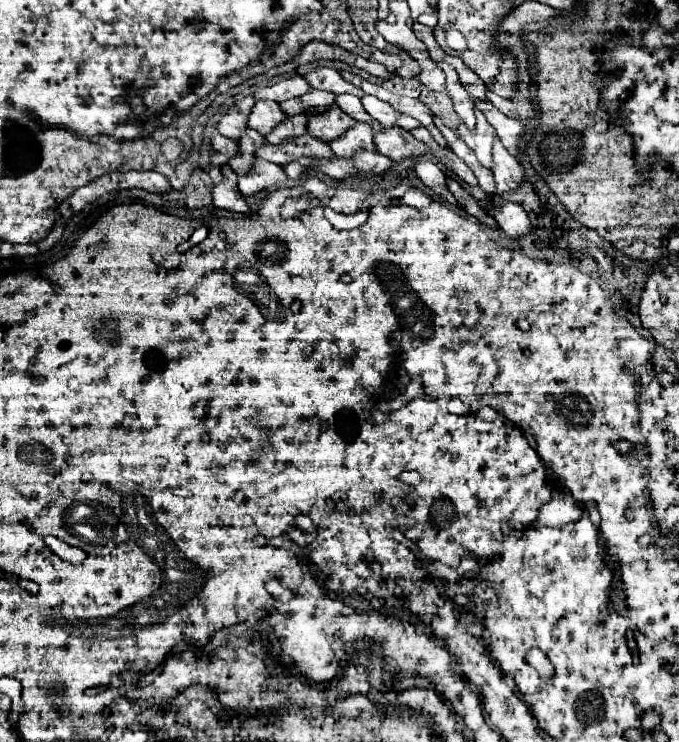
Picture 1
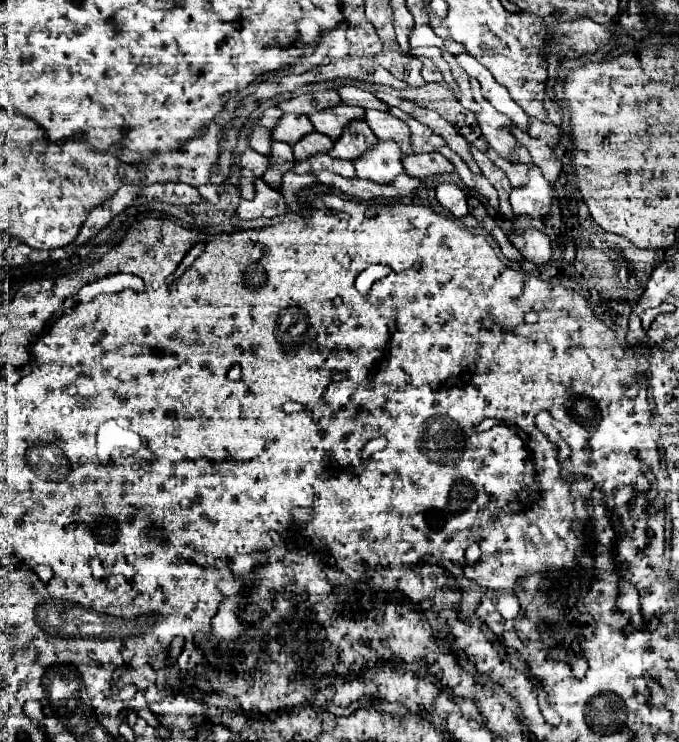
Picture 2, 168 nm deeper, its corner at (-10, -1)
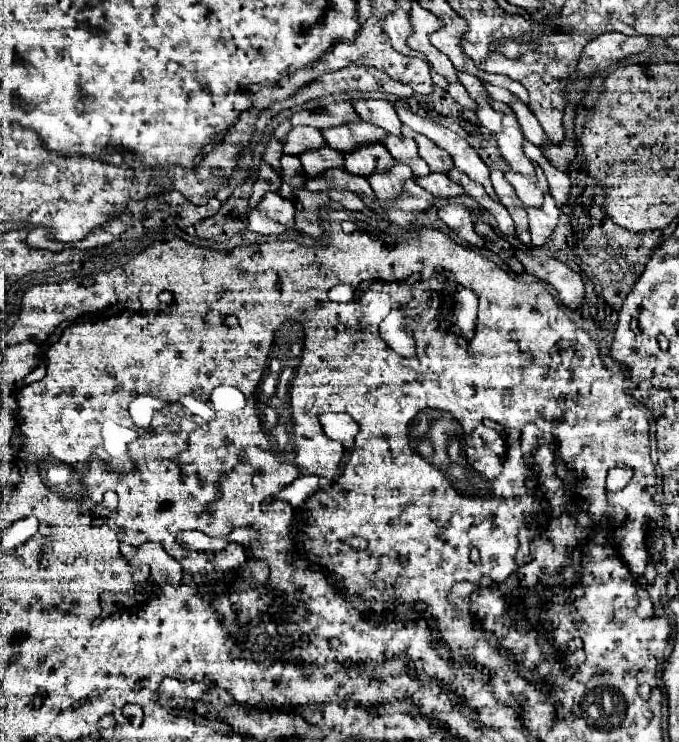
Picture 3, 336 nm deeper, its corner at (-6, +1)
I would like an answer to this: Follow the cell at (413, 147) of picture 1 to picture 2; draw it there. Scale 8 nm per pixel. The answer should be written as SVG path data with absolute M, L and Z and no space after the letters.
M439 152L403 154L401 162L403 162L403 168L407 174L411 174L413 178L421 178L421 180L427 176L453 172L453 164L445 156L441 156Z

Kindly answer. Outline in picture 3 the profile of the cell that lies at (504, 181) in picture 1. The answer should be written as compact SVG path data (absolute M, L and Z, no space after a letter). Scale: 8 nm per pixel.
M547 194L545 204L541 208L527 208L527 214L529 214L533 246L541 248L557 228L559 208L555 206L555 200L551 200L551 194Z

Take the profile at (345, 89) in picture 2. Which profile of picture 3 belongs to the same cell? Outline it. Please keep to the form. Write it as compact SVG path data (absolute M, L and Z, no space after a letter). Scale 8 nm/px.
M357 100L353 102L355 112L361 116L361 120L367 120L369 124L375 124L389 134L401 136L401 120L395 112L395 106L387 100Z

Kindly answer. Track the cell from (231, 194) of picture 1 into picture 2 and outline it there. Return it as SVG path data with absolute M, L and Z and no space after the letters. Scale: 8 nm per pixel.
M255 180L255 198L245 200L241 198L237 206L237 216L243 220L253 220L253 218L273 218L277 214L285 214L287 206L283 196L267 186L263 180Z

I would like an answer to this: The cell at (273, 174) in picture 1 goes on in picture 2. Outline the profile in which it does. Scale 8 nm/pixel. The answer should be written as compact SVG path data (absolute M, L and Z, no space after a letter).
M287 172L283 174L283 182L281 182L281 196L285 198L287 204L295 204L297 202L297 192L317 184L315 178L311 178L311 174L295 174L295 172Z

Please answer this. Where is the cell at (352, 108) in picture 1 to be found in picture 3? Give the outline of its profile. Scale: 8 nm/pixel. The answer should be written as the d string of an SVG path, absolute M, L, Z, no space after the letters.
M387 136L387 140L383 142L383 146L391 152L391 156L395 160L399 160L401 164L411 166L415 176L427 176L431 170L427 166L427 162L417 154L417 144L415 140L409 138L397 138L397 136Z

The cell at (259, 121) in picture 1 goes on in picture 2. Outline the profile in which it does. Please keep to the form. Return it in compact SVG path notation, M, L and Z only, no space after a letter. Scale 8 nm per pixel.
M285 112L279 118L277 126L273 128L273 138L291 144L291 142L297 142L299 138L303 138L303 134L309 134L311 130L315 130L315 128L311 126L311 122L309 122L307 116Z

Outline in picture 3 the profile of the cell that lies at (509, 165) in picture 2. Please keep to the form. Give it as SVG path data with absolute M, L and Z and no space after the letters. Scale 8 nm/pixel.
M537 168L537 184L527 180L525 176L521 174L515 174L515 172L505 172L505 178L511 182L511 186L515 188L517 196L523 200L525 206L541 206L543 204L543 198L547 194L547 182L541 174L541 168Z

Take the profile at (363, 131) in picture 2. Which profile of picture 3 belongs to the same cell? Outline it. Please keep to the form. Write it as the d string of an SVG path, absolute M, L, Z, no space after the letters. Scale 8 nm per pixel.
M371 144L345 154L345 170L357 176L371 176L375 172L387 172L393 166L393 158L383 144Z

